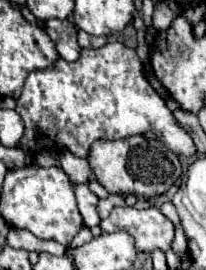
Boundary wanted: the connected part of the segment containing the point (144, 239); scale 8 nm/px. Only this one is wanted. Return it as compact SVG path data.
M116 206L110 216L100 222L100 228L104 232L128 232L138 252L152 252L154 248L166 252L174 238L172 222L158 208L138 210L134 206Z

